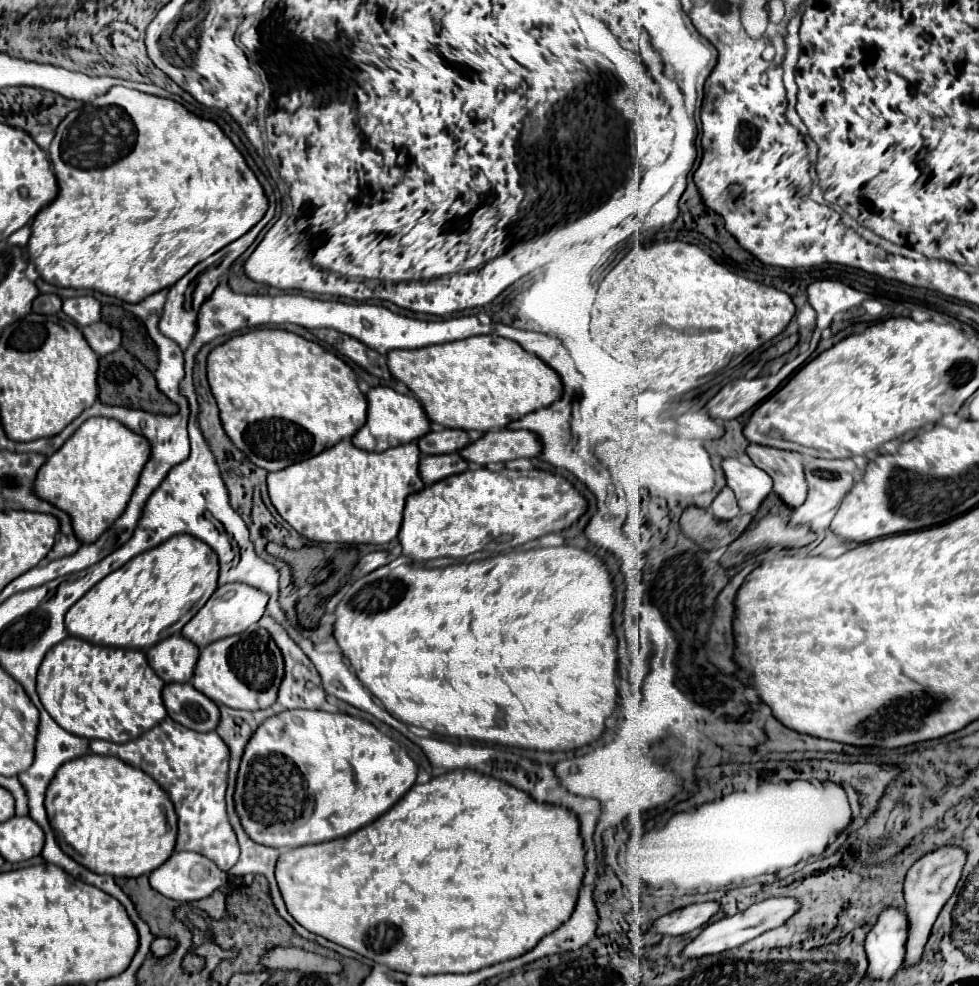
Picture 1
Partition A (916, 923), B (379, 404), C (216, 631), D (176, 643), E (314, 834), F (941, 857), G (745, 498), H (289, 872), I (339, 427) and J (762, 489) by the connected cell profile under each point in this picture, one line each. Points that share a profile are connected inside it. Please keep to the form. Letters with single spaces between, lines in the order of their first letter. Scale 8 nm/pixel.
A F
B
C
D
E
G J
H
I

